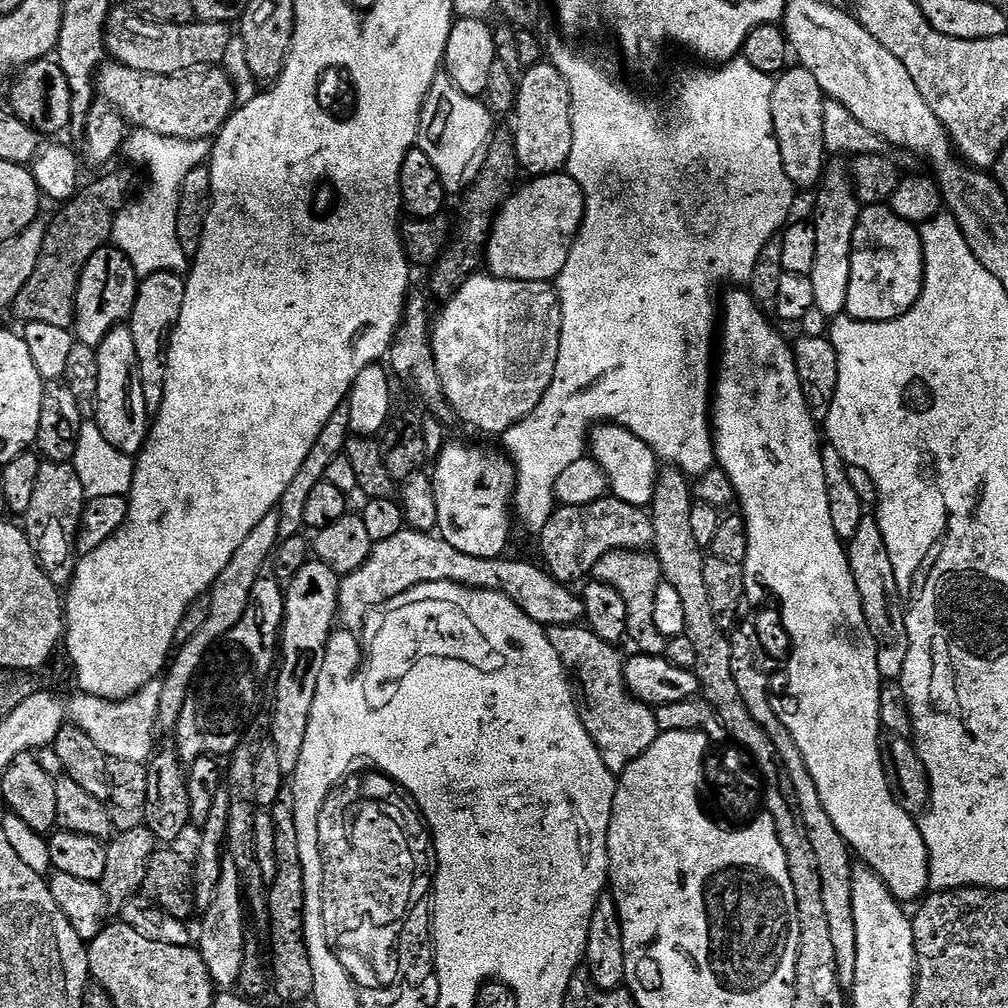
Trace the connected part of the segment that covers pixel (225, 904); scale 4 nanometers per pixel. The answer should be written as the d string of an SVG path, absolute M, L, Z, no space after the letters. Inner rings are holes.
M231 862L225 863L222 878L218 878L218 890L214 894L214 902L210 902L210 906L203 909L202 916L204 921L200 924L200 936L198 932L200 957L206 962L206 970L210 970L210 978L217 989L235 989L240 983L244 961L246 901L244 888L240 885L240 875Z

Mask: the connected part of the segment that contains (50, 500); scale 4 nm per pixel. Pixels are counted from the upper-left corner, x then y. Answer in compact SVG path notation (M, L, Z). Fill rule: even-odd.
M54 461L41 463L38 470L38 483L34 490L34 499L30 510L22 514L24 535L28 537L32 553L40 562L40 567L58 586L67 586L76 572L77 561L68 560L74 556L76 532L80 528L80 519L84 513L86 497L82 490L82 481L71 463L59 464Z

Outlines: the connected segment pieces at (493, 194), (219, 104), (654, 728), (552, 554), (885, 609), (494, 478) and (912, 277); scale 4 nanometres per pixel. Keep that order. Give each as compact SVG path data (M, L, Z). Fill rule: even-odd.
M493 135L492 143L488 145L488 156L484 160L484 168L476 183L463 193L460 204L460 221L454 224L450 237L450 247L444 255L432 265L432 292L436 296L451 298L456 291L472 276L477 275L482 268L482 253L488 247L488 235L492 233L492 221L501 206L512 197L517 187L516 179L522 176L520 160L516 156L516 146L511 135Z
M108 62L99 69L98 92L112 103L109 105L133 129L150 130L154 134L179 140L206 140L215 137L237 107L236 91L227 72L214 64L204 64L200 68L191 68L173 76L148 76L138 70L130 70L130 66L125 64Z
M580 624L549 628L548 637L550 638L550 646L554 646L554 650L558 650L558 658L562 658L564 669L568 671L575 691L578 693L580 717L590 734L590 738L594 738L598 750L602 754L602 762L614 774L625 772L630 766L630 762L634 762L642 754L646 754L646 750L650 750L650 746L654 746L661 731L656 721L655 711L649 705L643 704L642 701L635 700L626 686L625 657L620 656L621 649L615 644L606 643L605 640L593 634L587 626Z
M607 495L598 502L586 506L560 506L552 513L550 522L539 532L540 556L548 575L569 586L575 580L583 581L592 567L606 554L614 550L651 549L654 545L652 517L644 508L630 506L614 495Z
M866 518L862 526L858 526L858 534L847 541L846 551L850 570L854 574L854 586L858 586L858 594L862 598L862 610L866 614L868 629L874 634L880 679L884 682L899 681L906 666L906 654L910 650L904 617L906 600L898 586L898 578L894 578L894 562L890 562L886 538L882 538L882 530L875 518Z
M448 442L435 457L436 472L431 473L434 499L438 502L439 535L454 550L474 554L474 558L499 560L507 553L508 511L514 508L516 470L507 455L497 452Z
M883 204L865 207L854 230L847 315L870 322L896 320L916 305L923 290L924 247L917 225L898 218L891 207Z

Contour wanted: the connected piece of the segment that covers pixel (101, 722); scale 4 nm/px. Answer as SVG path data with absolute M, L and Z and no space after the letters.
M154 679L141 692L129 696L127 700L103 700L97 696L76 694L72 700L75 727L88 732L90 738L98 742L98 750L102 750L111 759L144 764L152 759L157 747L156 728L160 724L159 702L162 688L161 681Z

